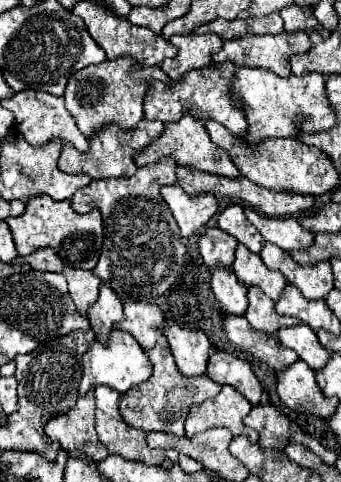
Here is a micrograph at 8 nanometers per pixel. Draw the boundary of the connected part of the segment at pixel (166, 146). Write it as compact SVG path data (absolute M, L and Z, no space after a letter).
M187 112L179 122L165 124L165 132L157 140L153 140L153 144L149 144L141 154L137 154L135 164L141 168L145 164L153 164L155 160L163 160L163 158L171 158L177 166L195 168L195 170L201 170L207 174L217 174L217 176L225 176L225 178L239 178L241 176L241 172L229 160L227 152L221 150L219 146L215 146L209 138L205 126Z

